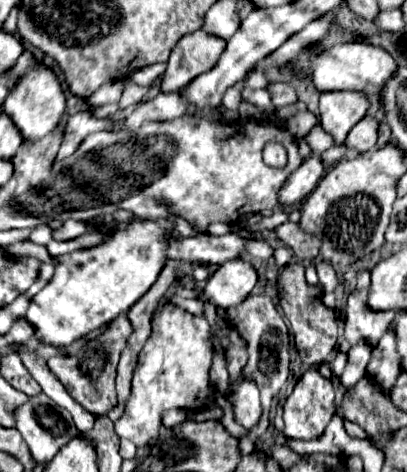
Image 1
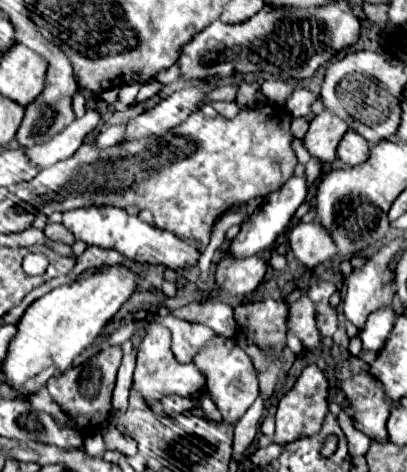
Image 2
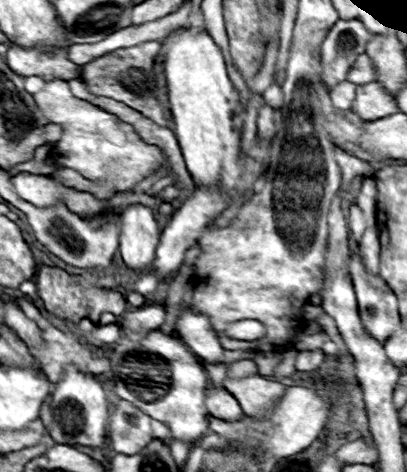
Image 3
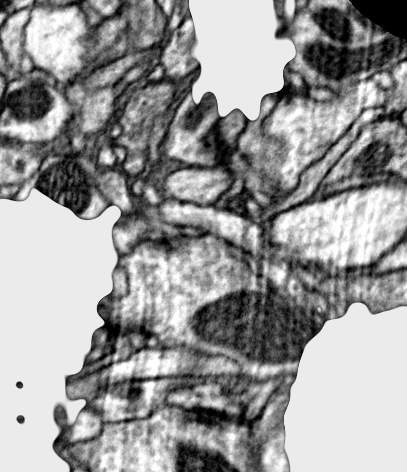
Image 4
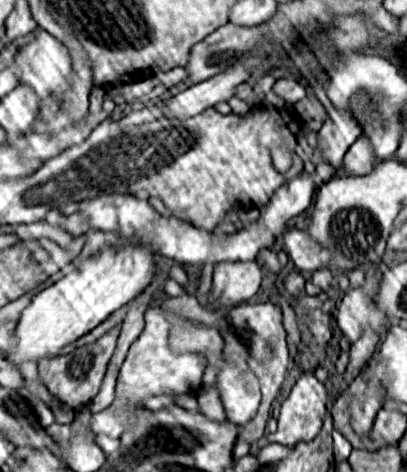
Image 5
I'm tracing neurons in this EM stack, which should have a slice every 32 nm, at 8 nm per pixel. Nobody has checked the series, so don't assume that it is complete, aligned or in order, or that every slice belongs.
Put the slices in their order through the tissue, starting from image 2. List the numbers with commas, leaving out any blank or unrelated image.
2, 5, 4, 3, 1

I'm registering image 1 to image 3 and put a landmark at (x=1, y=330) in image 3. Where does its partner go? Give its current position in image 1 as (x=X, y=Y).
(x=369, y=377)

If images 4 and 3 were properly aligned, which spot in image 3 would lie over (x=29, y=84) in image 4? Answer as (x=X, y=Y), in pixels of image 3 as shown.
(x=53, y=419)

